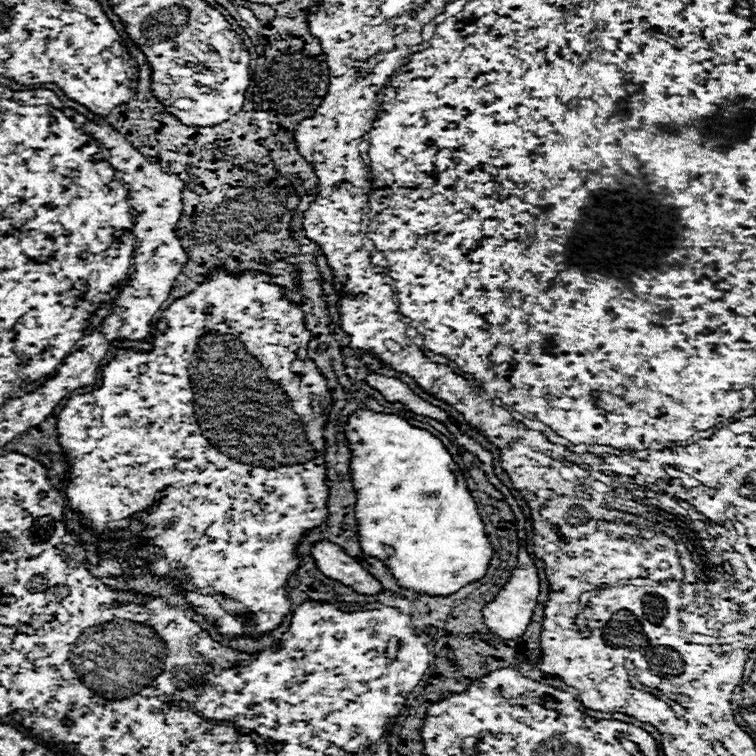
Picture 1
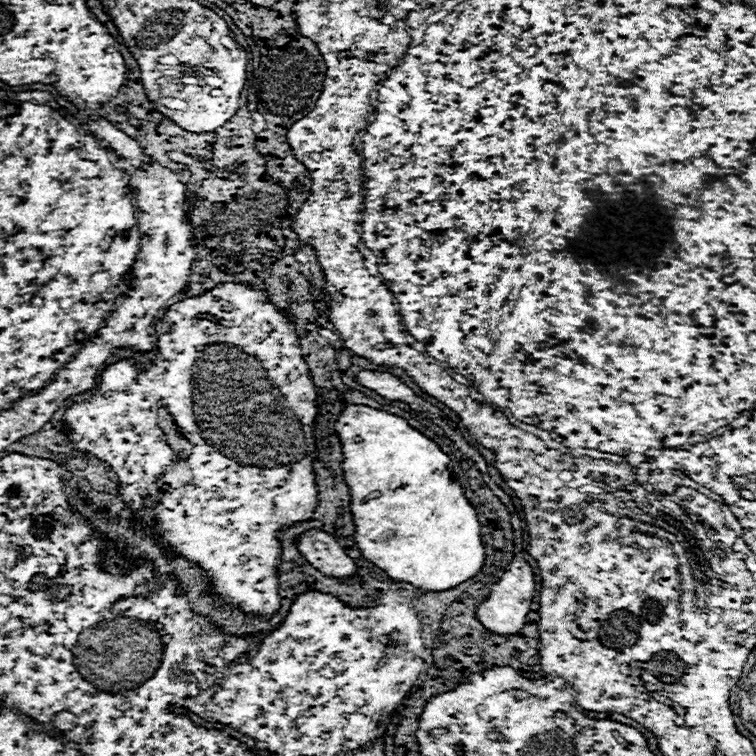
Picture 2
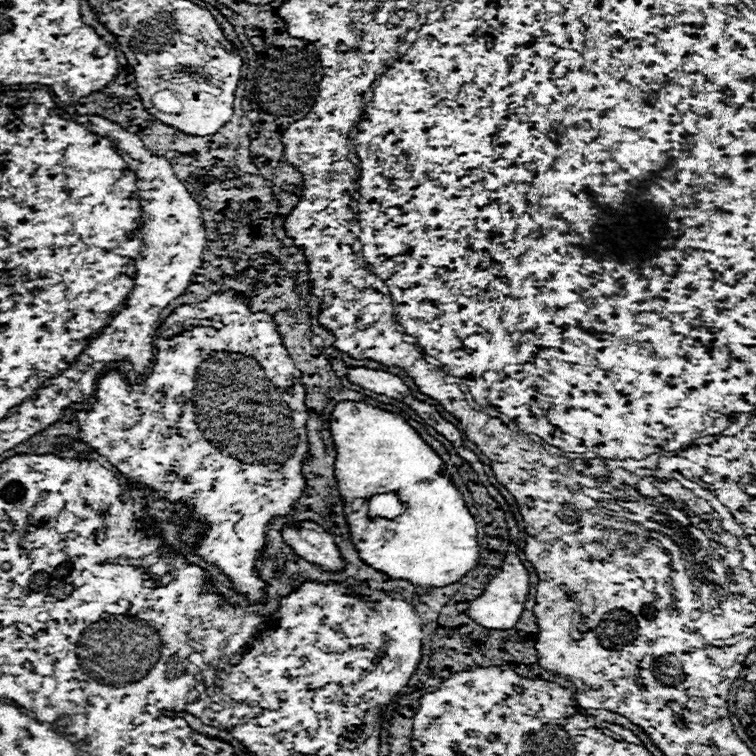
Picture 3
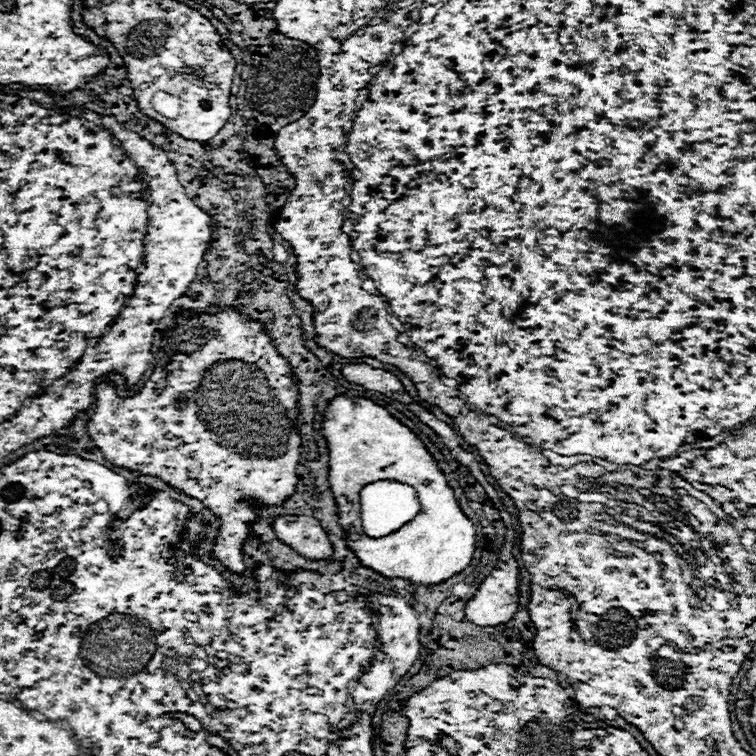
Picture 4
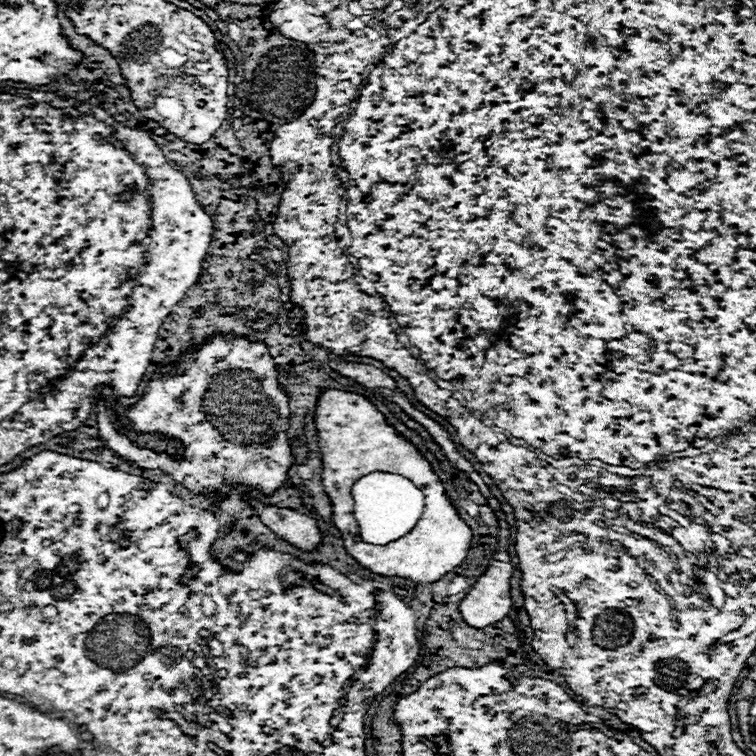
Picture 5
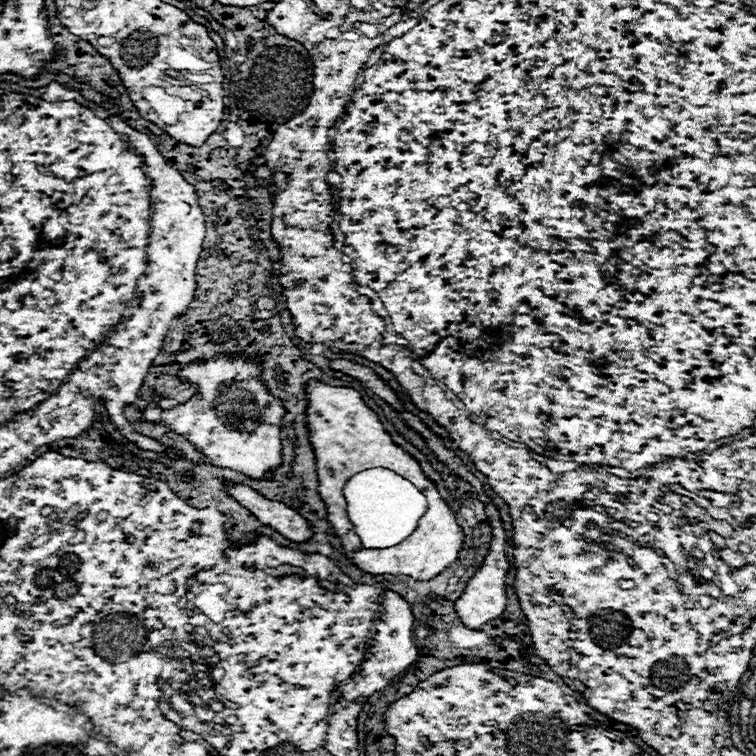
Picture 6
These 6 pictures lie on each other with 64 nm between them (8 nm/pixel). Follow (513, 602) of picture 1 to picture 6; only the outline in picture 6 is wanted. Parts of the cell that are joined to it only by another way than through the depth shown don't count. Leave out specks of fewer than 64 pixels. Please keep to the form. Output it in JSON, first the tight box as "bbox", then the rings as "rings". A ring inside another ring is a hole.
{"bbox":[454,574,506,628],"rings":[[[474,574],[462,596],[454,602],[454,610],[468,628],[494,620],[506,608],[504,596],[506,574]]]}

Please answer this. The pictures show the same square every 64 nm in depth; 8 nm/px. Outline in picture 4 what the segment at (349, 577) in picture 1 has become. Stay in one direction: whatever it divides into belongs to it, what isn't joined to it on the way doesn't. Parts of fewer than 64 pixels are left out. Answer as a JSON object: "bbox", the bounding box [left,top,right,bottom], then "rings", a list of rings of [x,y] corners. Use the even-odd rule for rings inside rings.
{"bbox":[272,514,332,558],"rings":[[[282,514],[272,518],[272,528],[276,536],[306,558],[328,558],[332,554],[332,544],[328,534],[322,530],[320,522],[312,516],[292,516]]]}

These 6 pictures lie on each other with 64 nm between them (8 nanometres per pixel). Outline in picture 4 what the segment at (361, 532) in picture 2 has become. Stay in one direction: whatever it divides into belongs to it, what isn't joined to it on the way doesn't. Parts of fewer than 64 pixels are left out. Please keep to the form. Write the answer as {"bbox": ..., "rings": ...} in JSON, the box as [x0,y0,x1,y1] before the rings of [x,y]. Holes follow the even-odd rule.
{"bbox":[322,394,476,586],"rings":[[[338,394],[324,410],[322,434],[328,446],[328,484],[338,506],[338,524],[346,534],[354,534],[346,538],[346,546],[356,554],[362,566],[386,578],[404,578],[428,586],[448,580],[470,564],[476,530],[460,510],[434,458],[410,428],[368,398]],[[380,478],[396,478],[412,484],[418,490],[422,510],[412,524],[406,524],[400,532],[384,540],[368,540],[368,536],[360,532],[360,520],[356,520],[356,488]]]}

